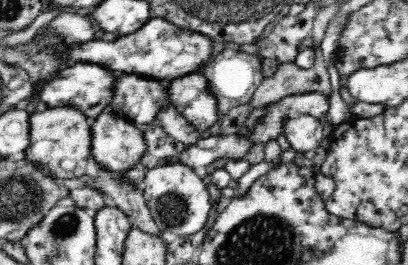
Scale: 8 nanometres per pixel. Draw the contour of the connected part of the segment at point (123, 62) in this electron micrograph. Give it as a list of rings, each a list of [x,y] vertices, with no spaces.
[[[155,16],[145,23],[144,27],[130,35],[112,41],[80,42],[78,47],[74,47],[72,51],[64,54],[64,58],[72,58],[77,62],[99,63],[101,66],[118,70],[120,73],[136,74],[168,83],[198,71],[212,57],[214,57],[214,43],[210,36],[185,30],[166,19]]]

